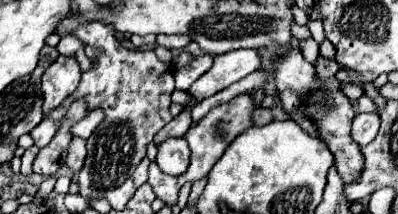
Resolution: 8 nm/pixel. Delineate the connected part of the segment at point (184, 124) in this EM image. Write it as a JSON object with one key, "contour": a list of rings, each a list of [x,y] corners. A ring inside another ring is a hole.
{"contour":[[[184,109],[178,117],[174,117],[164,129],[160,129],[160,131],[156,133],[154,143],[156,143],[156,147],[158,147],[162,141],[166,141],[166,139],[170,139],[170,137],[184,137],[184,133],[186,133],[188,129],[190,129],[190,111]]]}

